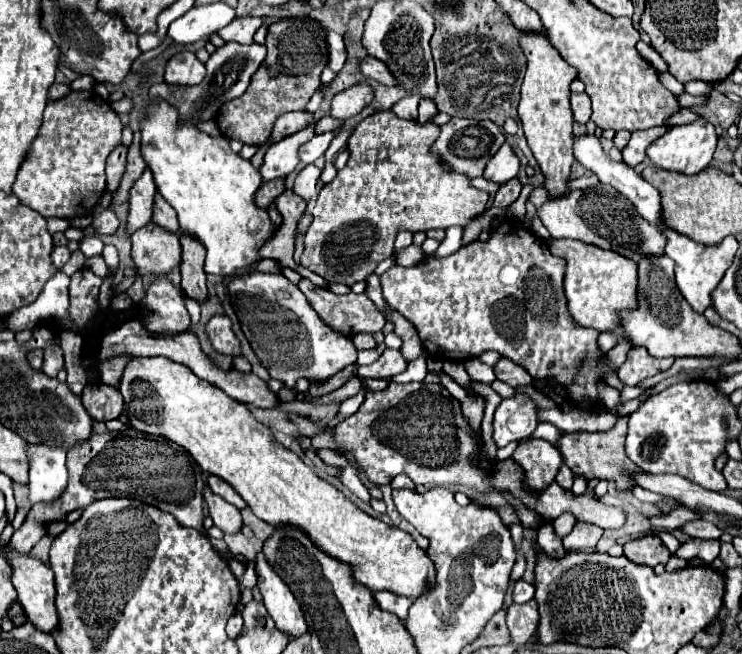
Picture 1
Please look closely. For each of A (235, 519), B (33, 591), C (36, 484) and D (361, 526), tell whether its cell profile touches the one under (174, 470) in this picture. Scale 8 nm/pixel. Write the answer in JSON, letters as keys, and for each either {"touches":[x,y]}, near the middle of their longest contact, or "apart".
{"A":{"touches":[203,494]},"B":{"touches":[18,554]},"C":{"touches":[52,500]},"D":{"touches":[174,443]}}

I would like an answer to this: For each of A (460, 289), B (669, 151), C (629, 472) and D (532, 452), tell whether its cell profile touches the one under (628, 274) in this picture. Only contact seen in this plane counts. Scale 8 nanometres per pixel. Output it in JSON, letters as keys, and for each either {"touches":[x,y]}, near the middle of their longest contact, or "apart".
{"A":{"touches":[564,292]},"B":"apart","C":"apart","D":"apart"}

